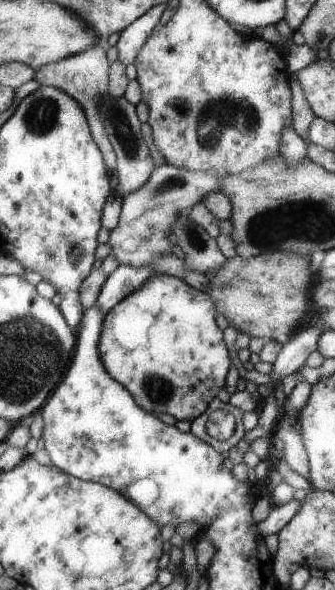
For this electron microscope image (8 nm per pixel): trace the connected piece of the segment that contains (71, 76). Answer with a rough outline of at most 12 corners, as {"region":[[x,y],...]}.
{"region":[[104,43],[36,71],[88,116],[92,139],[115,172],[117,157],[98,111],[108,92]]}

